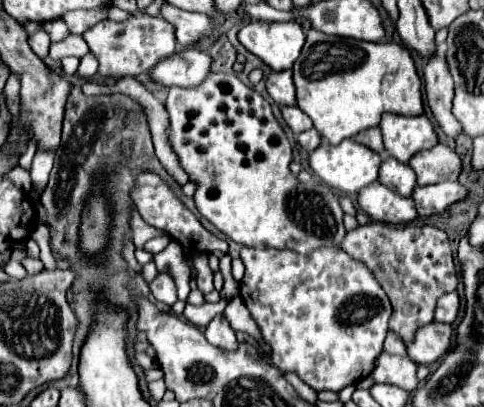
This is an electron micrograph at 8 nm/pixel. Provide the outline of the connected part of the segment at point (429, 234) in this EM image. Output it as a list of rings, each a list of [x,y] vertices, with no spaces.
[[[370,222],[348,232],[342,242],[342,250],[358,262],[364,262],[364,266],[372,270],[376,282],[380,282],[388,294],[394,308],[388,332],[396,334],[404,344],[412,342],[412,334],[416,334],[420,326],[432,322],[438,298],[458,288],[460,278],[454,266],[450,240],[434,226],[392,226]]]

